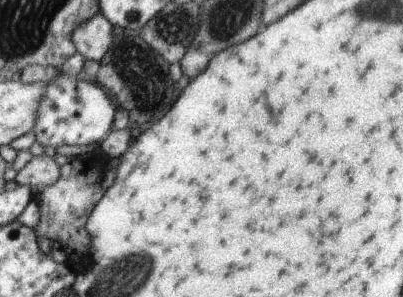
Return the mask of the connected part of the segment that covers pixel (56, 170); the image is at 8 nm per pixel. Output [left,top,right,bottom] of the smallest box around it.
[16,152,61,192]

